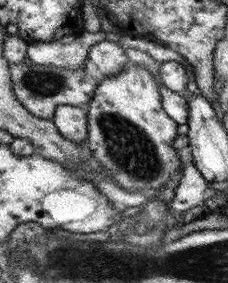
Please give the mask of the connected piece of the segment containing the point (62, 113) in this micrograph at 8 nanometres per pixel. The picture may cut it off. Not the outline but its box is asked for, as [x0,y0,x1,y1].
[52,104,88,143]

